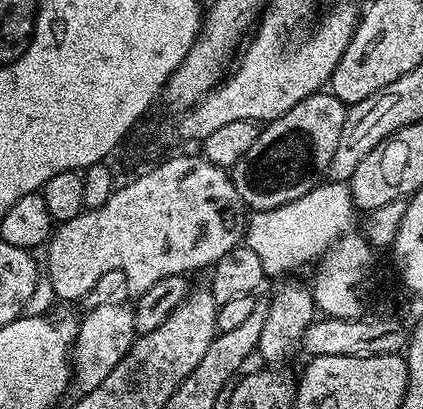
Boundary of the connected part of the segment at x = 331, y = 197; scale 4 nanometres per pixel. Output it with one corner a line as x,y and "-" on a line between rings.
322,182
322,183
318,184
316,188
312,188
311,191
309,191
307,194
303,194
303,198
295,198
295,202
287,202
287,206
275,206
275,210
263,210
262,212
250,211
248,213
247,219
245,221
245,231
243,233
243,244
244,244
244,247
250,248
251,250
255,250
255,254
257,255
257,257
259,257
259,263
261,265
263,265
263,270
265,271
266,277
273,278
273,276
281,276
281,275
282,275
281,277
284,277
286,274
289,274
289,273
284,274
284,272
289,272
292,270
292,268
297,268
300,266
300,264
307,263
308,260
314,259
313,261
316,261
318,258
324,256
325,251
327,251
328,248
330,248
332,246
332,244
334,244
337,240
340,240
342,236
346,235
346,233
348,233
350,231
350,229
352,229
349,227
351,227
353,224
353,212
355,213
355,205
353,203
353,195
351,194
351,190
349,189
348,183
345,183
345,182

